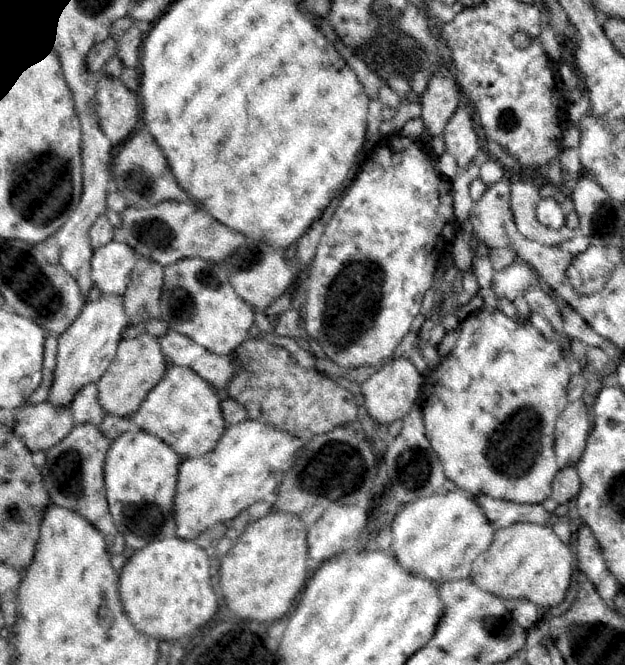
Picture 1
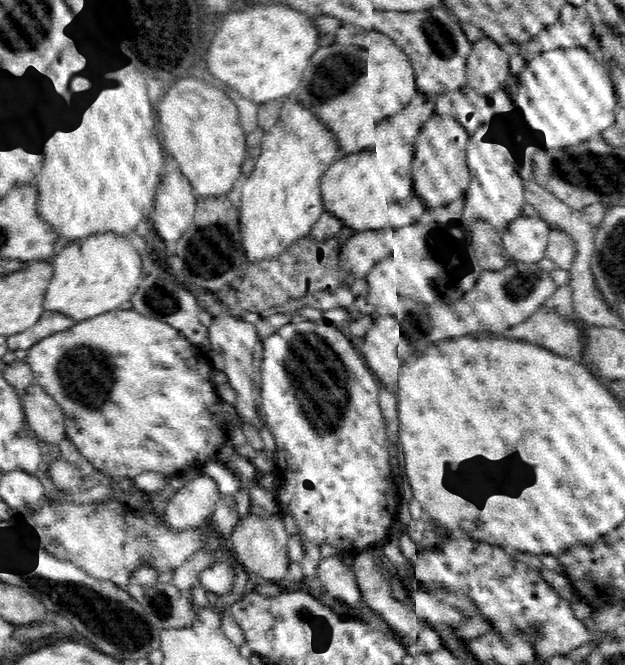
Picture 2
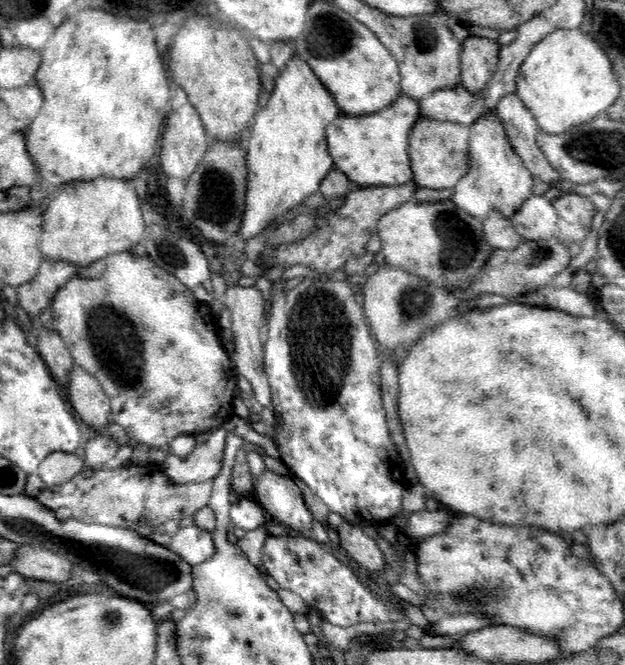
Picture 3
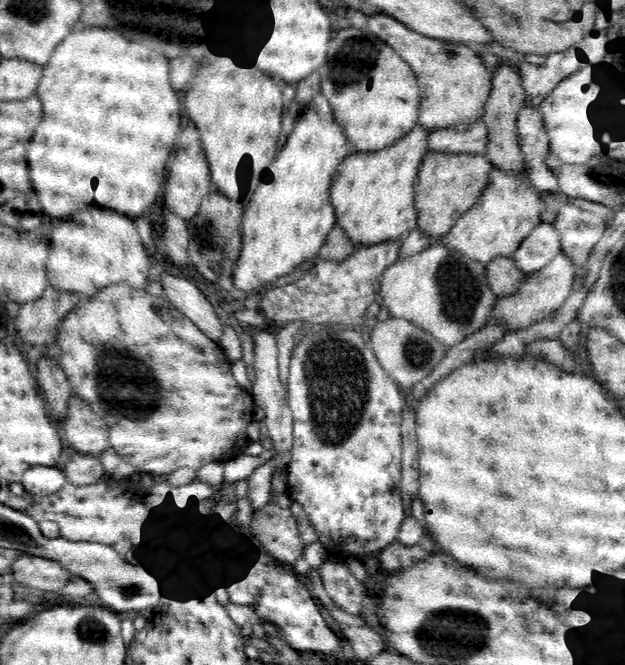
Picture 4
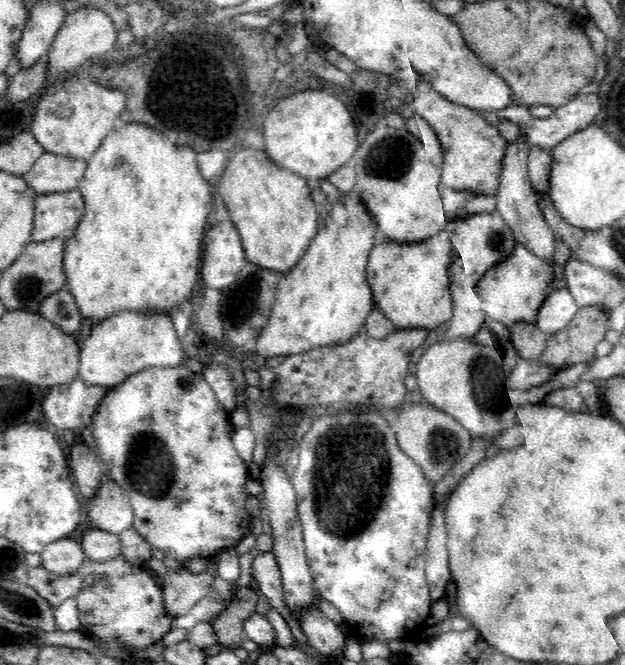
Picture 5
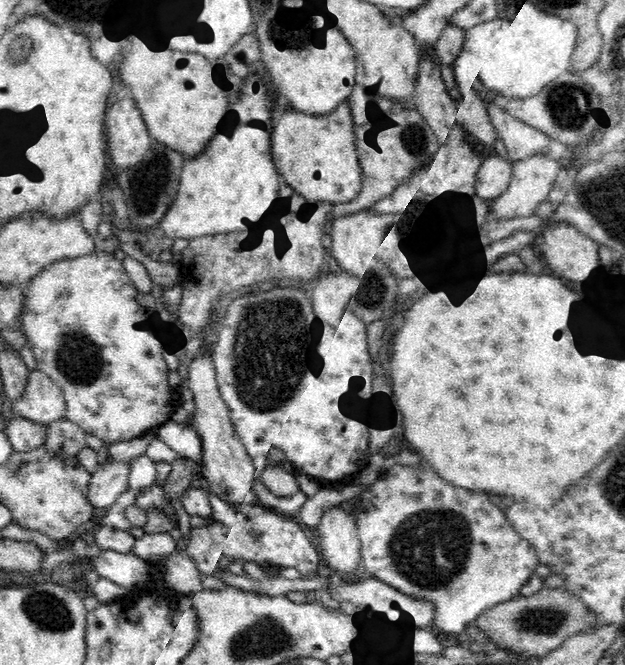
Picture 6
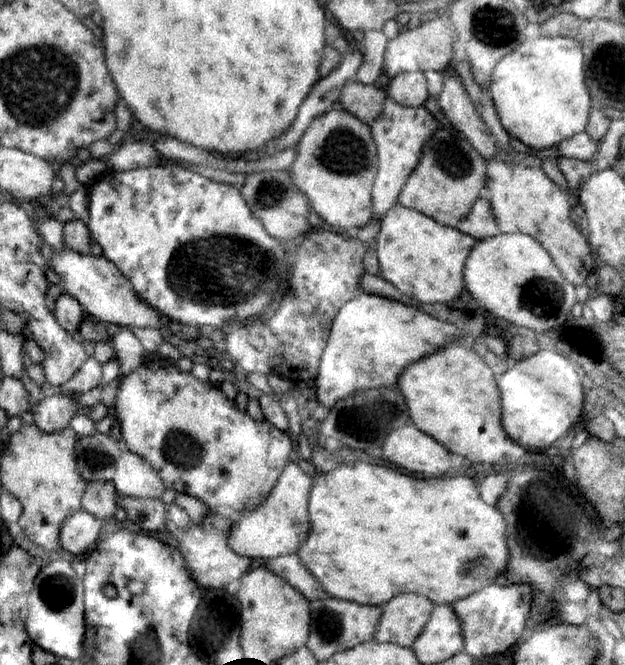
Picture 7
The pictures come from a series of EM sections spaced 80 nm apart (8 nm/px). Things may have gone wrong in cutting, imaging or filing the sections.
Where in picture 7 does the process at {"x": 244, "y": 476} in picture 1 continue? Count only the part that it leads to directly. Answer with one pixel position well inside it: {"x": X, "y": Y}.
{"x": 372, "y": 339}

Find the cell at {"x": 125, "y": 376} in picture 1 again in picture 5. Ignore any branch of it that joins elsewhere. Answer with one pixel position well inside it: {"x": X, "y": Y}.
{"x": 469, "y": 246}

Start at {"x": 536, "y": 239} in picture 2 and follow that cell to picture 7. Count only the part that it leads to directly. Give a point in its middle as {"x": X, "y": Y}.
{"x": 409, "y": 87}

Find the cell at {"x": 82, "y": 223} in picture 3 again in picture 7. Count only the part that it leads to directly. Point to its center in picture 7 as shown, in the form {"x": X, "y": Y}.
{"x": 277, "y": 525}

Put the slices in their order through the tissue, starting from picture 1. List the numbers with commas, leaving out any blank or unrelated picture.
1, 2, 3, 4, 5, 6, 7

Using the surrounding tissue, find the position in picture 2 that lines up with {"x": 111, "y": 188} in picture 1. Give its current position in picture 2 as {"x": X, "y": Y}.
{"x": 572, "y": 295}

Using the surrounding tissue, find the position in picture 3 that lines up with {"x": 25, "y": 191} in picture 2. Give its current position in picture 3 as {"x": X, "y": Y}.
{"x": 20, "y": 131}

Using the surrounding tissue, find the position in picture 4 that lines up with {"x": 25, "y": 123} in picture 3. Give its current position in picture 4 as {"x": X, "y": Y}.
{"x": 28, "y": 129}

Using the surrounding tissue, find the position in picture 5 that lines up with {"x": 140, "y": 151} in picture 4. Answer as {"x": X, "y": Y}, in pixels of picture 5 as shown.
{"x": 176, "y": 234}

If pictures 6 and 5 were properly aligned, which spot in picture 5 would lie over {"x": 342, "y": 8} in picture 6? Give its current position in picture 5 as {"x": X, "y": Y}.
{"x": 437, "y": 112}

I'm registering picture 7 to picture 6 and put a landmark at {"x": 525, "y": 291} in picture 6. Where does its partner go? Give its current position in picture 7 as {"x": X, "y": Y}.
{"x": 308, "y": 40}

